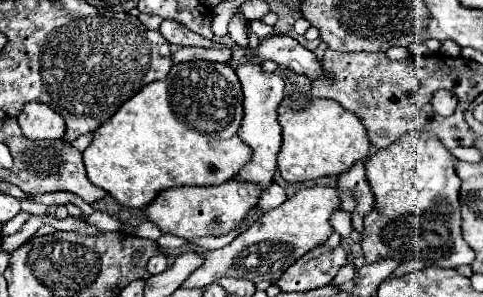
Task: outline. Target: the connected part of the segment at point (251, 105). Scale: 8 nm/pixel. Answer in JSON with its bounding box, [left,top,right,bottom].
[235,62,285,188]

